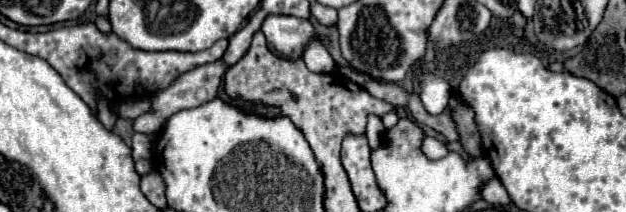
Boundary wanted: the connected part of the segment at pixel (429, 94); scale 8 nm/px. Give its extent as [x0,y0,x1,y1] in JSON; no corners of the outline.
[421,75,451,115]

